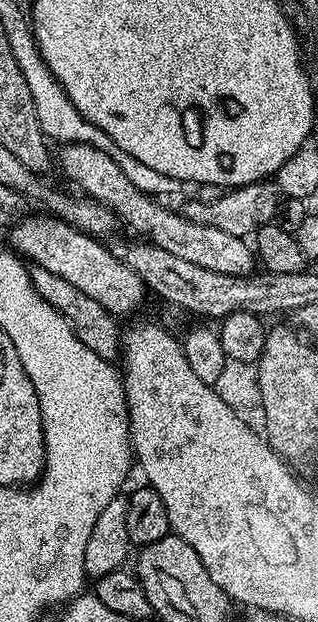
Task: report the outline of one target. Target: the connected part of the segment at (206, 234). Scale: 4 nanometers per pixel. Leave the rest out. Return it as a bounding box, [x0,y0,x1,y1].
[56,143,256,277]

